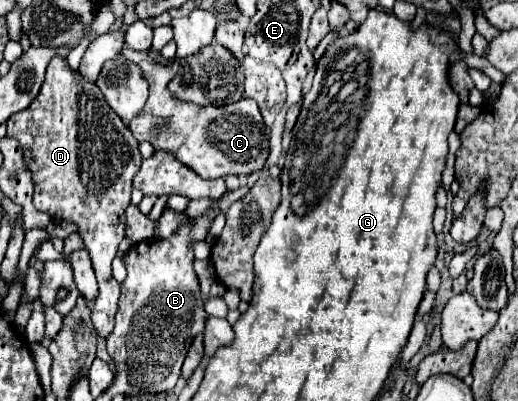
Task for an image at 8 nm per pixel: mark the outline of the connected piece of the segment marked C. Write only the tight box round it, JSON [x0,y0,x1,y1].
[123,47,269,179]

